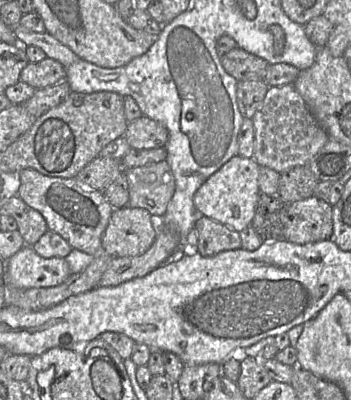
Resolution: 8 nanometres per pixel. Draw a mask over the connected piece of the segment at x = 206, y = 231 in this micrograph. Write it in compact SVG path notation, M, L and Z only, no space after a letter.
M201 216L195 222L194 229L198 233L197 252L204 257L242 248L238 231L211 218Z

